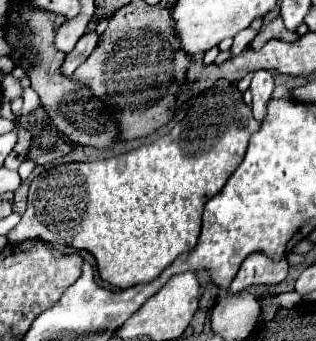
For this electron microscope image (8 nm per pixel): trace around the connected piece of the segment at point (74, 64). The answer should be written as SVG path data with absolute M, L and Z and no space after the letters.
M96 31L86 33L86 35L78 41L78 45L74 47L74 51L66 55L66 61L64 61L64 65L62 65L62 73L72 75L72 73L90 57L90 53L94 51L96 43L98 43L98 33L96 33Z

